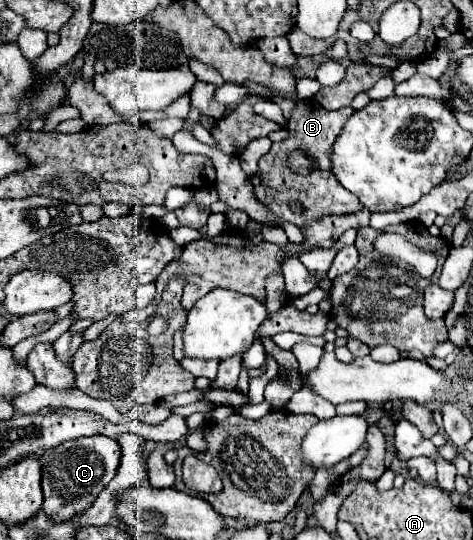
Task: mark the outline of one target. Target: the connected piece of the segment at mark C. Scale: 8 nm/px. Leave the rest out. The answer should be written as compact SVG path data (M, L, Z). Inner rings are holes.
M93 435L79 437L49 449L43 457L43 511L55 521L67 521L75 513L81 513L95 501L97 493L117 475L121 459L121 447L115 439ZM67 503L67 505L65 505Z

